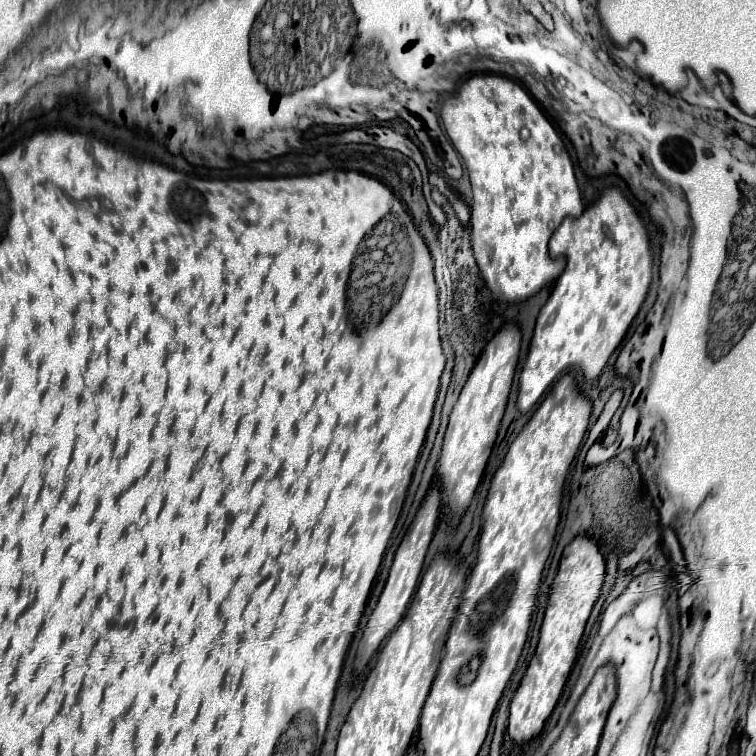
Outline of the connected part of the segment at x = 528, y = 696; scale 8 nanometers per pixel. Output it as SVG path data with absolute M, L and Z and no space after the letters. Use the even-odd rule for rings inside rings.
M576 537L570 545L566 545L556 579L552 583L552 595L548 599L536 653L510 703L508 735L514 743L532 741L542 731L546 719L554 711L558 697L570 675L570 669L574 665L586 621L600 595L600 587L604 583L604 571L606 571L604 553L600 551L596 541L588 537Z

